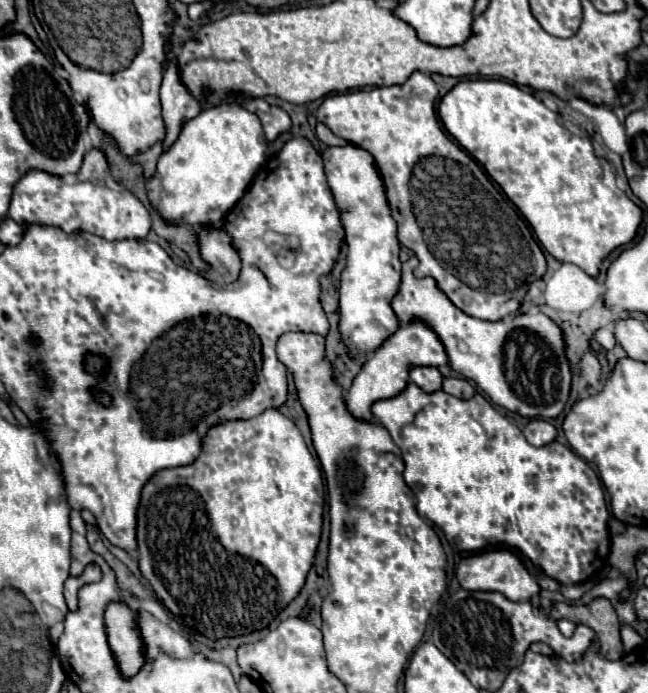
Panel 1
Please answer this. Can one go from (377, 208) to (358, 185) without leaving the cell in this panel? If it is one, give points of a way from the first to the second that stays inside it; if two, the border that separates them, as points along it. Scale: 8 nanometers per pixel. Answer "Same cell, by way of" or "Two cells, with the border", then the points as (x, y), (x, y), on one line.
Same cell, by way of (367, 197)

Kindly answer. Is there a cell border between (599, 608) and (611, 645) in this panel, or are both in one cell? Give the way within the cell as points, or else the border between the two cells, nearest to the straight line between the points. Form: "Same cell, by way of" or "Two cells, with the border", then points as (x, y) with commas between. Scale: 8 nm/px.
Same cell, by way of (605, 626)

